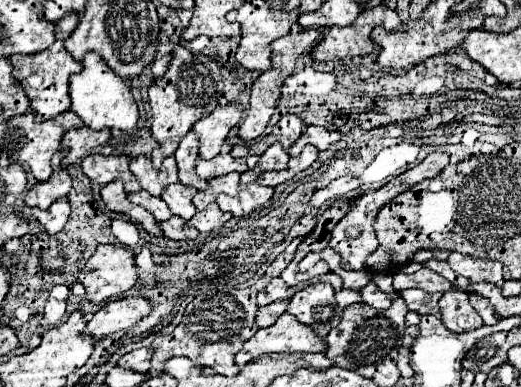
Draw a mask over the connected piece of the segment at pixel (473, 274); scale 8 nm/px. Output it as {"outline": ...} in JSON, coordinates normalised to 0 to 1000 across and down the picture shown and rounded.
{"outline":[[[871,649],[871,654],[864,654],[856,680],[864,685],[868,700],[902,721],[902,742],[914,731],[944,731],[956,742],[967,736],[960,674],[917,669],[917,664],[902,664],[902,659],[887,659],[887,654]]]}

